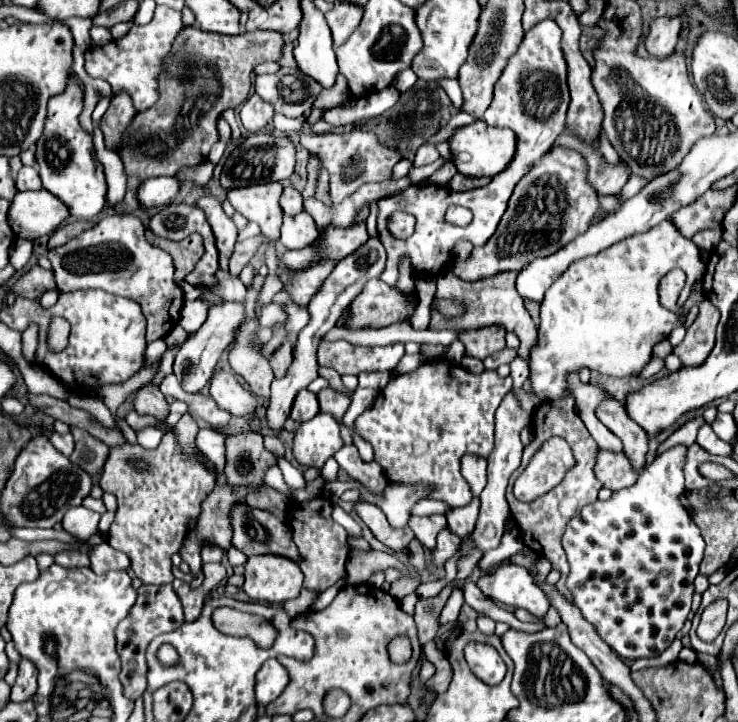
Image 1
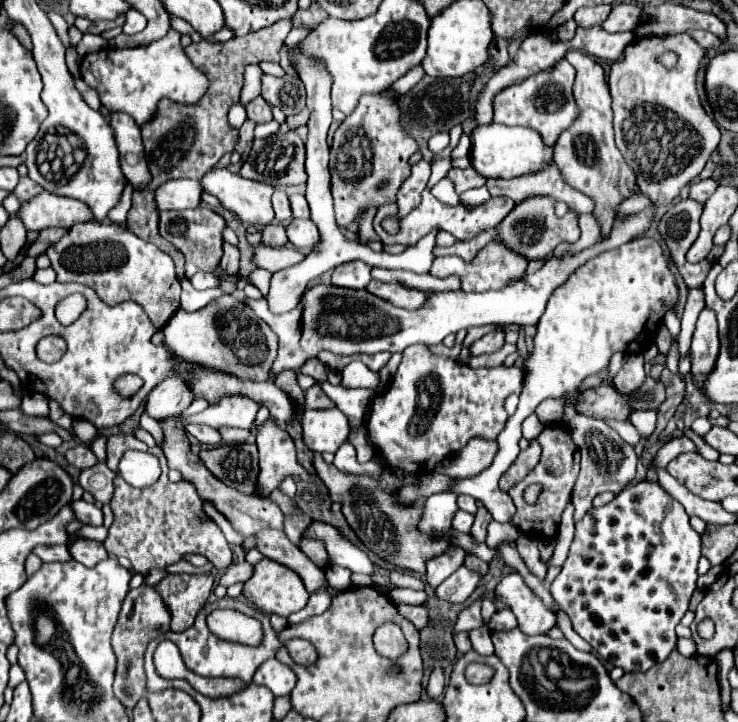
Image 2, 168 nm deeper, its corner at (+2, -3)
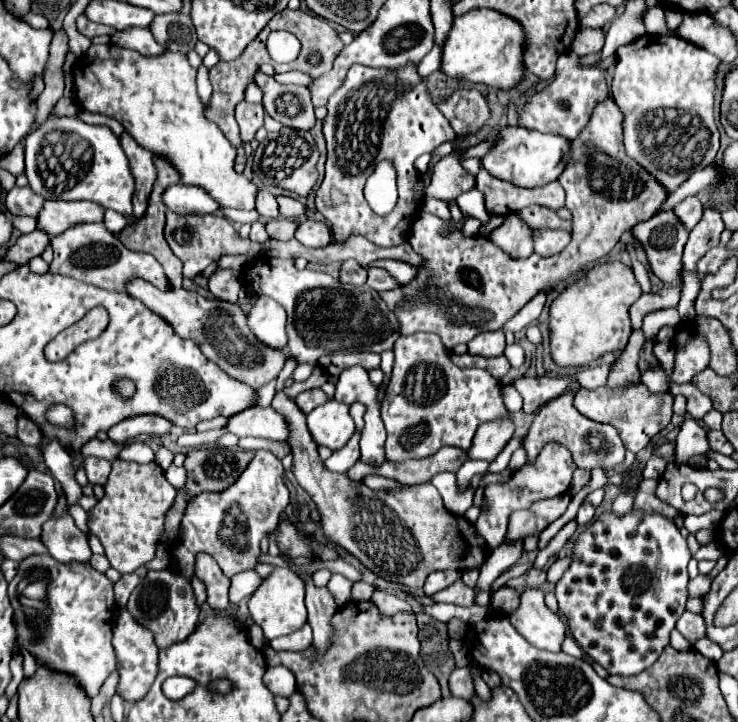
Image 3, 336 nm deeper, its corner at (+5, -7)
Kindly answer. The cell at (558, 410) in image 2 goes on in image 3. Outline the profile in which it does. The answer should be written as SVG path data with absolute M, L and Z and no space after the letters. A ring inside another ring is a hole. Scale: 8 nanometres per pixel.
M643 384L621 386L615 390L611 390L607 386L599 386L597 390L581 388L575 396L575 406L589 420L611 424L613 428L617 428L621 440L625 442L625 448L637 454L639 450L643 450L649 444L649 440L655 434L659 434L671 422L673 400L675 400L673 394L659 394L659 396L649 394L649 390Z

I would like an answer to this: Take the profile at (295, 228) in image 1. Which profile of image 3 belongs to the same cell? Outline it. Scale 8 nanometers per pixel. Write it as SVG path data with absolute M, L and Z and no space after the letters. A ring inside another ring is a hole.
M307 220L307 222L299 224L299 228L295 232L295 238L307 248L323 248L331 242L331 230L325 222Z

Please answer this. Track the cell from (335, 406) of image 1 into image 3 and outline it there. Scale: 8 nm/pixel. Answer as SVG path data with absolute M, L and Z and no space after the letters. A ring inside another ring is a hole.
M307 390L307 392L301 392L297 398L295 398L295 404L299 406L299 410L303 414L309 414L313 408L317 408L319 404L325 404L329 398L325 396L323 390Z

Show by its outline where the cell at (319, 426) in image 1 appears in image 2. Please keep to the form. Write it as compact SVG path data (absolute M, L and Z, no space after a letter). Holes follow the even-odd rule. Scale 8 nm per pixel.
M304 410L302 440L310 452L336 452L348 438L348 418L338 410Z

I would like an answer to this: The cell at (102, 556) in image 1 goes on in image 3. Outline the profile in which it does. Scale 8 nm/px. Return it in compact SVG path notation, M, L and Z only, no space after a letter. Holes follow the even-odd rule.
M53 514L43 524L41 542L45 542L47 552L59 562L89 562L93 554L87 536L75 526L69 514Z

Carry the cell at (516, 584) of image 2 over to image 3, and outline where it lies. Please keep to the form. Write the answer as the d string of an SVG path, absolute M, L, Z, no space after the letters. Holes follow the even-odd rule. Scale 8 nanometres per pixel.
M527 588L521 594L521 604L509 614L513 626L525 636L529 644L549 652L561 652L565 640L565 622L557 612L551 612L545 604L545 592Z

